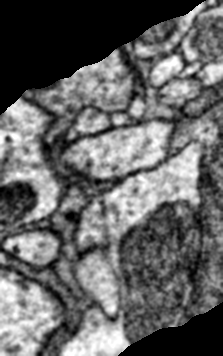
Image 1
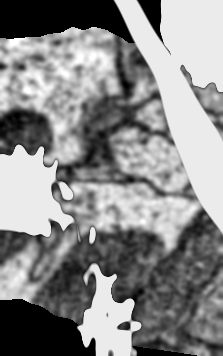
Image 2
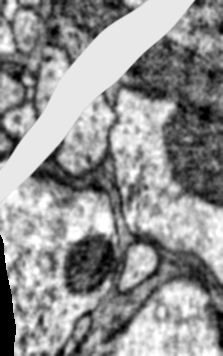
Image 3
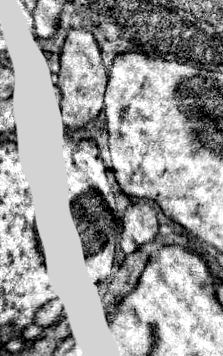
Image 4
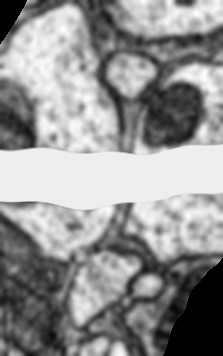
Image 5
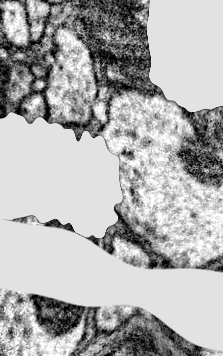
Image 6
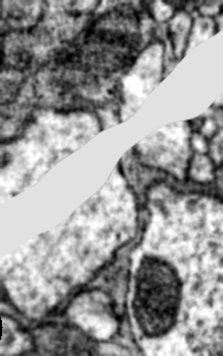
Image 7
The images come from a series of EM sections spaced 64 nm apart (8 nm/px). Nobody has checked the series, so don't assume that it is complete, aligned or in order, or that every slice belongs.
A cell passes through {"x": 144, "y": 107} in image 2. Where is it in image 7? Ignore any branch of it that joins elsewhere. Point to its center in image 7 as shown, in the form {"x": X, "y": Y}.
{"x": 200, "y": 172}

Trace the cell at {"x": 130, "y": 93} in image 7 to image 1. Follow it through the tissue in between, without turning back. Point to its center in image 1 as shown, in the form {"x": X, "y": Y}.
{"x": 114, "y": 155}

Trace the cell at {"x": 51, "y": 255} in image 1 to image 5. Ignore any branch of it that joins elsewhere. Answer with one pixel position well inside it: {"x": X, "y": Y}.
{"x": 130, "y": 73}

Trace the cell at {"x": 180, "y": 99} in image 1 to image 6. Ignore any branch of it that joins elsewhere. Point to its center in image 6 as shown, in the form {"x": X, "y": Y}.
{"x": 39, "y": 12}

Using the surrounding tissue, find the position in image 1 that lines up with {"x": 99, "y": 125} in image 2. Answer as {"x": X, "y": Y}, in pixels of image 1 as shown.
{"x": 65, "y": 149}

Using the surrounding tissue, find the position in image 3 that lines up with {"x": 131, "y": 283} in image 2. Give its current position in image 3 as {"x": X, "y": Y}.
{"x": 208, "y": 130}

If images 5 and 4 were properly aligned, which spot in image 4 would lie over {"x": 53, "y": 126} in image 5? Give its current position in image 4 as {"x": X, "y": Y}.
{"x": 178, "y": 131}

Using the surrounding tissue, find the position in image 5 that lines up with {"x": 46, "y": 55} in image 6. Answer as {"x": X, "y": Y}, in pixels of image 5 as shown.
{"x": 105, "y": 323}

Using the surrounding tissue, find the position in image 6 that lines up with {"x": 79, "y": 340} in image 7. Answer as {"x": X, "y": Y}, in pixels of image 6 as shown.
{"x": 132, "y": 336}

